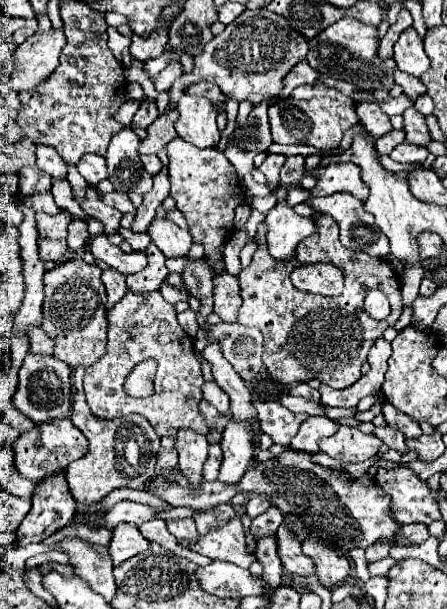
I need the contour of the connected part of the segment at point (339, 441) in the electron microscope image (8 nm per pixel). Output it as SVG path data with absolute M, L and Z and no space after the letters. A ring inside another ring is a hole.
M341 426L333 436L319 440L321 452L345 462L361 462L375 456L381 448L381 440L373 434L363 434L359 428Z

